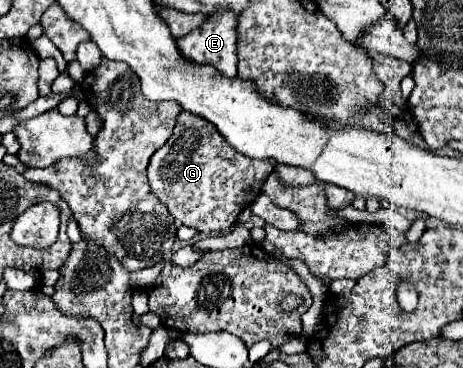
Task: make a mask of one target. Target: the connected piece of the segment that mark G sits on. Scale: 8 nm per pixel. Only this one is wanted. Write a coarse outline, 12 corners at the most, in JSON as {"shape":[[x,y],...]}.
{"shape":[[183,110],[151,156],[179,224],[227,232],[275,162],[235,152]]}

